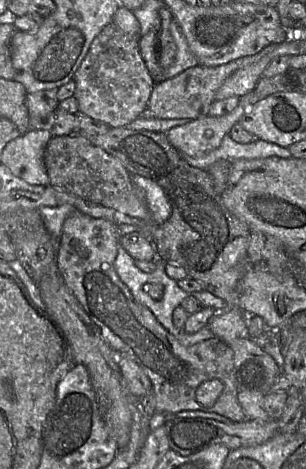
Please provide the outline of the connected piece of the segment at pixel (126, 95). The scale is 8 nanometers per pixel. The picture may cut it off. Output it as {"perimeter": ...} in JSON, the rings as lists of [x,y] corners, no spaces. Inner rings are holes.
{"perimeter":[[[113,22],[93,39],[89,51],[77,69],[73,81],[79,112],[108,124],[125,127],[147,109],[155,81],[149,74],[139,51],[139,35],[124,33]]]}

